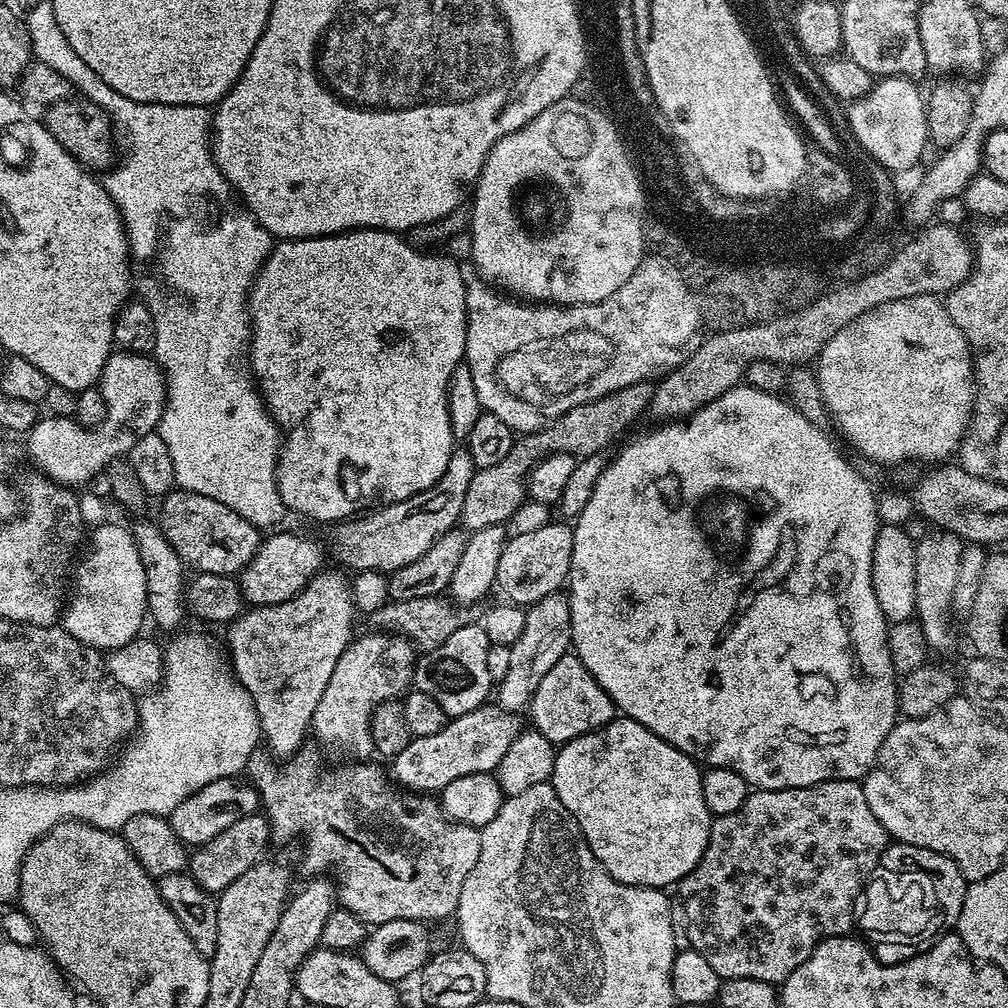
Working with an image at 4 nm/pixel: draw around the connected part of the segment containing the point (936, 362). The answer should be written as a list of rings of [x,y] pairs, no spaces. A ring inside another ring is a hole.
[[[935,295],[915,296],[914,298],[902,298],[898,302],[886,302],[877,308],[871,308],[866,314],[862,314],[850,326],[838,330],[830,342],[820,351],[814,364],[816,381],[820,387],[820,393],[824,399],[824,411],[836,423],[836,428],[857,448],[863,459],[870,460],[874,464],[887,466],[887,464],[904,464],[907,460],[936,460],[932,462],[944,462],[955,457],[960,451],[960,443],[964,435],[968,433],[968,425],[972,422],[972,403],[976,397],[976,382],[974,379],[974,365],[972,363],[972,349],[968,347],[966,338],[958,326],[954,326],[954,318],[950,318],[947,307],[940,304]]]

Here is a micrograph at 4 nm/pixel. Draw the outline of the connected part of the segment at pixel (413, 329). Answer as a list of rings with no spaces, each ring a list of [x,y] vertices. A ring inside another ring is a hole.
[[[357,228],[347,232],[338,232],[335,236],[309,236],[306,240],[280,240],[273,247],[270,255],[265,258],[263,266],[256,274],[256,283],[253,284],[252,291],[248,294],[248,311],[252,317],[252,339],[246,349],[246,356],[249,361],[252,359],[250,372],[263,395],[264,407],[268,409],[269,416],[272,417],[272,421],[276,423],[282,433],[280,460],[276,464],[276,485],[285,509],[292,511],[293,508],[294,511],[301,512],[302,515],[309,516],[312,520],[334,520],[332,522],[340,522],[365,511],[364,496],[360,496],[360,492],[344,492],[344,432],[452,432],[450,410],[448,409],[448,387],[450,378],[456,367],[462,363],[466,350],[466,290],[468,284],[466,279],[464,280],[464,272],[460,267],[461,265],[447,254],[417,252],[415,248],[408,245],[408,241],[403,235],[386,232],[383,228]]]

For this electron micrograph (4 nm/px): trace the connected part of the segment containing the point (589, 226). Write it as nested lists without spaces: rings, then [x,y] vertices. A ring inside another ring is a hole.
[[[556,104],[554,107],[548,108],[548,112],[538,114],[538,118],[526,122],[526,126],[514,130],[514,134],[506,134],[506,138],[502,138],[490,150],[490,154],[480,171],[480,178],[474,185],[474,195],[470,200],[472,210],[470,260],[476,263],[476,268],[480,271],[477,272],[479,279],[483,280],[486,284],[492,285],[493,288],[499,290],[501,293],[511,294],[521,301],[543,302],[548,306],[593,304],[594,302],[602,302],[602,298],[610,298],[610,294],[614,294],[614,290],[618,290],[618,286],[622,286],[622,282],[626,282],[626,278],[630,274],[634,274],[634,270],[636,269],[635,263],[630,262],[629,264],[624,264],[624,260],[628,260],[632,256],[632,230],[633,234],[640,234],[642,230],[642,221],[639,216],[634,214],[640,206],[640,203],[634,198],[634,191],[637,188],[635,179],[636,176],[630,176],[628,160],[624,160],[624,152],[620,152],[620,144],[616,144],[616,132],[612,132],[612,128],[608,128],[604,116],[599,116],[597,112],[592,112],[590,106],[585,106],[584,104]],[[527,180],[549,180],[564,195],[564,204],[568,207],[568,217],[565,218],[560,232],[552,232],[549,236],[540,236],[544,234],[537,234],[535,231],[529,230],[524,221],[520,219],[516,191]]]

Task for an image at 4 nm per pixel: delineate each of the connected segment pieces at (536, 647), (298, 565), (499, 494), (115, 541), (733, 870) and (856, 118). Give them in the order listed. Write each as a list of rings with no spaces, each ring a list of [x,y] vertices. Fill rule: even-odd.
[[[558,591],[527,609],[526,626],[518,637],[518,642],[514,642],[510,648],[506,678],[498,682],[494,692],[495,703],[507,712],[519,713],[520,708],[527,709],[531,705],[534,690],[538,690],[538,682],[546,678],[546,673],[554,667],[554,662],[558,662],[558,658],[569,655],[571,648],[570,606],[567,595],[563,591]]]
[[[273,531],[265,535],[254,558],[239,573],[240,592],[249,605],[281,604],[296,596],[323,569],[326,552],[312,538],[300,534]]]
[[[648,382],[614,390],[602,398],[594,398],[590,402],[582,402],[582,406],[566,410],[536,432],[513,439],[510,454],[506,454],[502,462],[478,468],[474,478],[470,478],[466,502],[462,502],[460,511],[460,524],[469,533],[482,530],[486,526],[504,526],[526,501],[526,477],[538,461],[555,452],[565,452],[581,458],[605,451],[611,440],[618,439],[640,415],[643,417],[647,413],[652,391],[653,385]]]
[[[112,523],[97,524],[91,529],[92,537],[90,532],[83,549],[84,557],[82,552],[74,572],[76,589],[73,592],[71,589],[70,599],[62,612],[64,629],[78,638],[78,642],[97,650],[121,648],[137,639],[144,620],[146,624],[148,610],[146,570],[142,570],[138,546],[127,527]]]
[[[827,780],[821,784],[814,786],[806,786],[805,788],[761,788],[759,790],[749,791],[746,802],[742,802],[742,806],[738,806],[738,810],[734,810],[734,814],[722,814],[713,819],[710,826],[710,834],[706,842],[706,850],[702,854],[702,858],[698,862],[698,866],[694,866],[694,870],[690,870],[690,874],[686,874],[678,885],[680,896],[684,899],[684,924],[688,927],[687,943],[698,954],[702,954],[702,958],[706,958],[706,962],[710,962],[710,966],[718,973],[721,981],[728,979],[760,979],[762,982],[779,986],[784,983],[786,977],[794,974],[794,970],[798,970],[798,966],[802,966],[802,962],[806,962],[806,958],[810,958],[810,954],[820,945],[820,941],[825,936],[846,936],[853,931],[854,928],[854,912],[852,916],[852,907],[857,907],[858,901],[861,899],[862,893],[869,880],[872,879],[872,872],[880,867],[880,859],[882,854],[890,843],[888,831],[882,826],[882,822],[878,822],[878,818],[874,818],[874,810],[870,810],[870,805],[866,802],[866,794],[864,793],[863,783],[854,780]]]
[[[907,76],[877,79],[872,89],[860,99],[851,101],[846,121],[861,147],[890,173],[921,163],[923,147],[929,141],[926,100],[916,89],[917,81]]]

